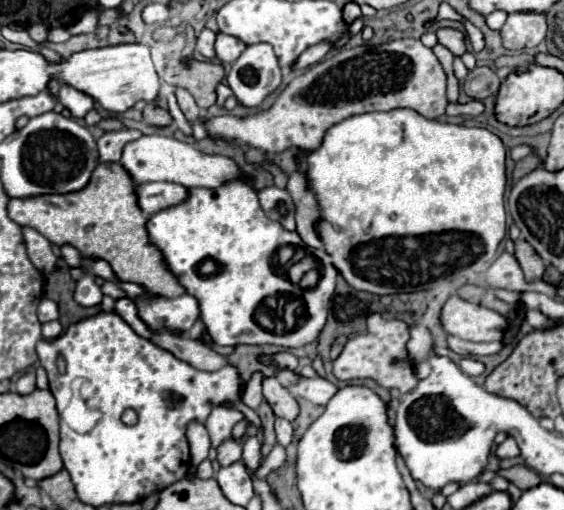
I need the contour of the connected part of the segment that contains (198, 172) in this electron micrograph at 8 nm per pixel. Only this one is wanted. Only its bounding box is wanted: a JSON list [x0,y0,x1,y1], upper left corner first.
[122,135,238,189]

